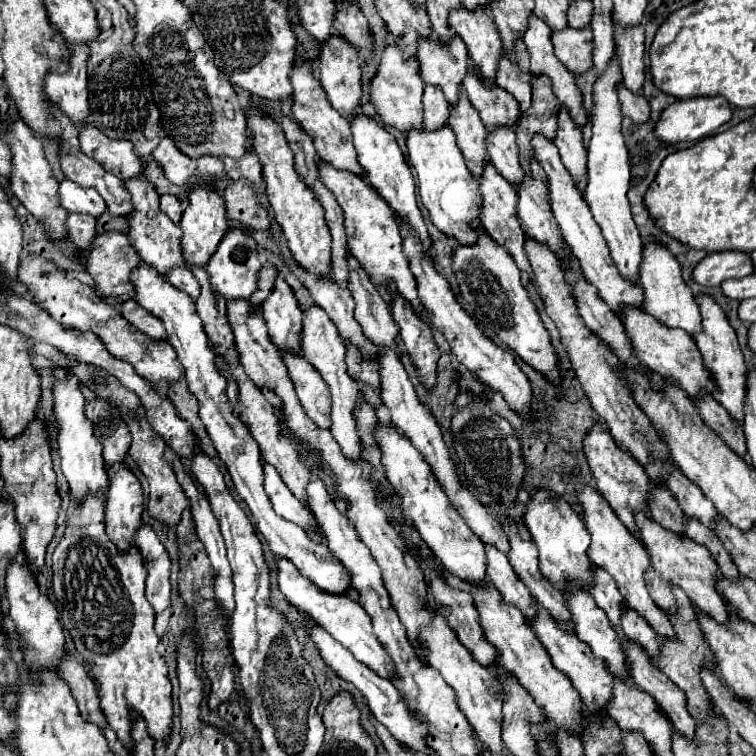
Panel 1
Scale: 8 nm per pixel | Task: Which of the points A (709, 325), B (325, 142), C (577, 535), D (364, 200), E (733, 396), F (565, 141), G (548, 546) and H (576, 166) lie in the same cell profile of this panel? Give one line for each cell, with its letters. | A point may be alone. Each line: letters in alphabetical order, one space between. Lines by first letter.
A E
B
C G
D
F H

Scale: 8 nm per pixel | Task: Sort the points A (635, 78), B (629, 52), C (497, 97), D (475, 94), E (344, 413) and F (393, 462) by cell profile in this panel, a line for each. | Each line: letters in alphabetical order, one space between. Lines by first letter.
A B
C D
E
F

